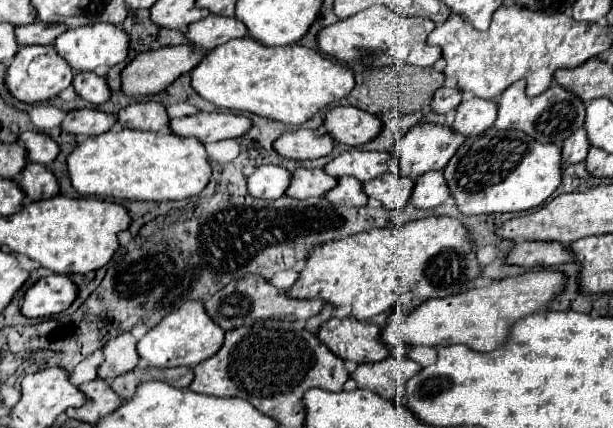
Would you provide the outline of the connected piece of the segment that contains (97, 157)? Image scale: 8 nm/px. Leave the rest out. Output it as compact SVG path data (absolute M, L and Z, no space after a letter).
M141 130L105 132L95 138L85 138L67 156L67 168L71 186L81 196L103 200L185 200L197 196L211 176L211 166L201 142Z

